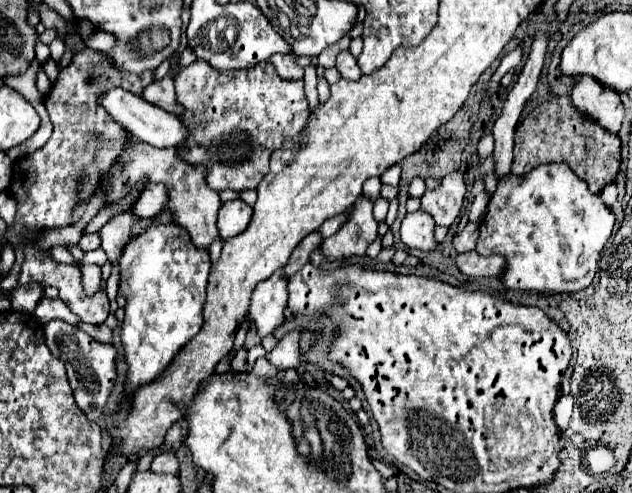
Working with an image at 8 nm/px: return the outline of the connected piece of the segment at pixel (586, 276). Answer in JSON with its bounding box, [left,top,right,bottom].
[477,164,615,294]

